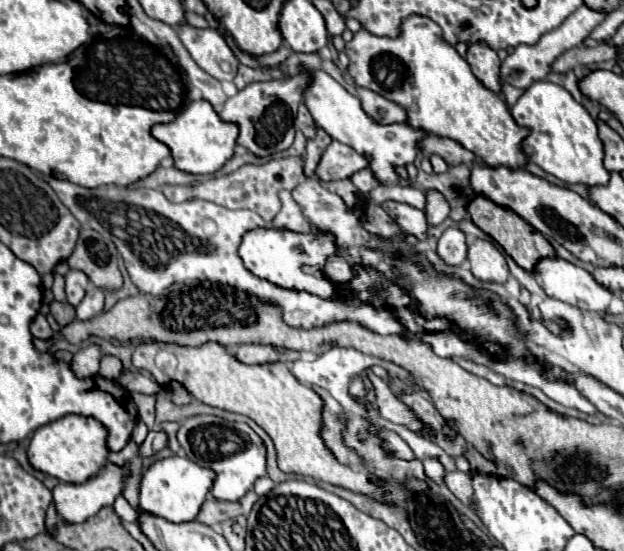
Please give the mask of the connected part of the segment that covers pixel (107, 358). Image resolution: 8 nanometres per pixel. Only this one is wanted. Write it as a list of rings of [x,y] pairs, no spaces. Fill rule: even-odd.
[[[102,355],[100,359],[100,375],[108,379],[116,379],[122,373],[122,363],[114,355]]]

